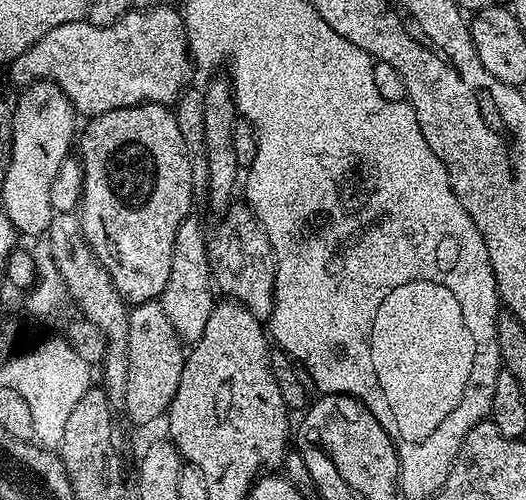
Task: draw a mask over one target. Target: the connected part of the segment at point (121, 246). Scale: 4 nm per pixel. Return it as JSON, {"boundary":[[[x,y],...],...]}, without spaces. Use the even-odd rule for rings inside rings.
{"boundary":[[[143,102],[137,106],[127,106],[126,108],[118,108],[117,110],[108,110],[105,114],[98,114],[87,119],[88,127],[83,127],[82,133],[78,138],[78,150],[80,146],[80,162],[84,165],[84,191],[80,194],[80,210],[78,209],[78,217],[82,224],[82,232],[86,236],[86,240],[90,244],[90,248],[94,252],[94,256],[98,256],[98,260],[106,268],[106,272],[110,272],[110,280],[114,280],[116,285],[116,291],[124,298],[125,303],[135,304],[137,302],[154,302],[160,297],[160,293],[166,288],[166,280],[170,280],[170,256],[174,256],[174,236],[178,236],[178,228],[183,222],[190,217],[193,213],[192,210],[192,197],[194,197],[194,191],[192,189],[192,157],[188,154],[186,148],[186,140],[182,136],[182,132],[178,128],[178,120],[175,113],[167,105],[158,102]]]}

